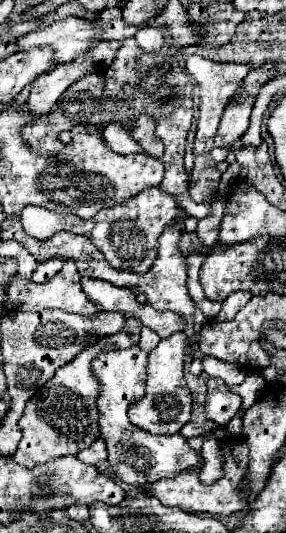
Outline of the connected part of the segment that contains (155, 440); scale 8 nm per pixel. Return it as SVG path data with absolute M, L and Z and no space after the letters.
M132 345L128 349L100 351L92 361L92 373L96 373L96 379L100 383L100 395L96 399L96 407L100 413L98 419L100 437L104 439L108 449L108 463L118 479L136 487L158 481L162 477L174 477L180 471L200 463L196 451L188 447L186 439L180 433L150 435L144 433L142 429L136 429L136 425L130 423L128 405L144 395L146 365L148 365L148 355L138 345Z

